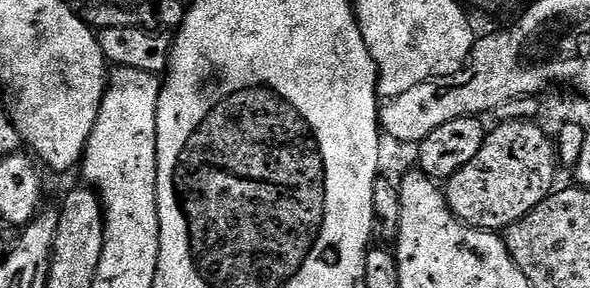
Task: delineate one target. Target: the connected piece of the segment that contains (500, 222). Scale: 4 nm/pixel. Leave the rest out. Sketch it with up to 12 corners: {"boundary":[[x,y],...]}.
{"boundary":[[541,123],[491,127],[450,177],[463,224],[505,230],[555,191]]}

